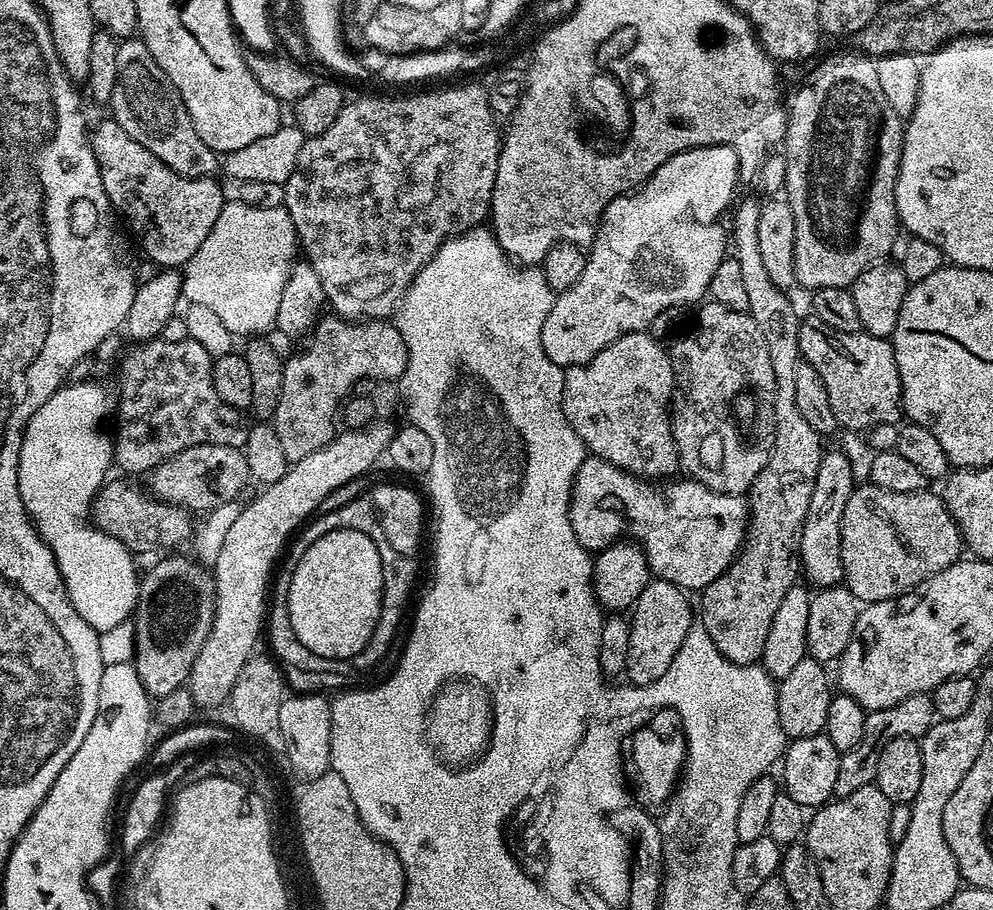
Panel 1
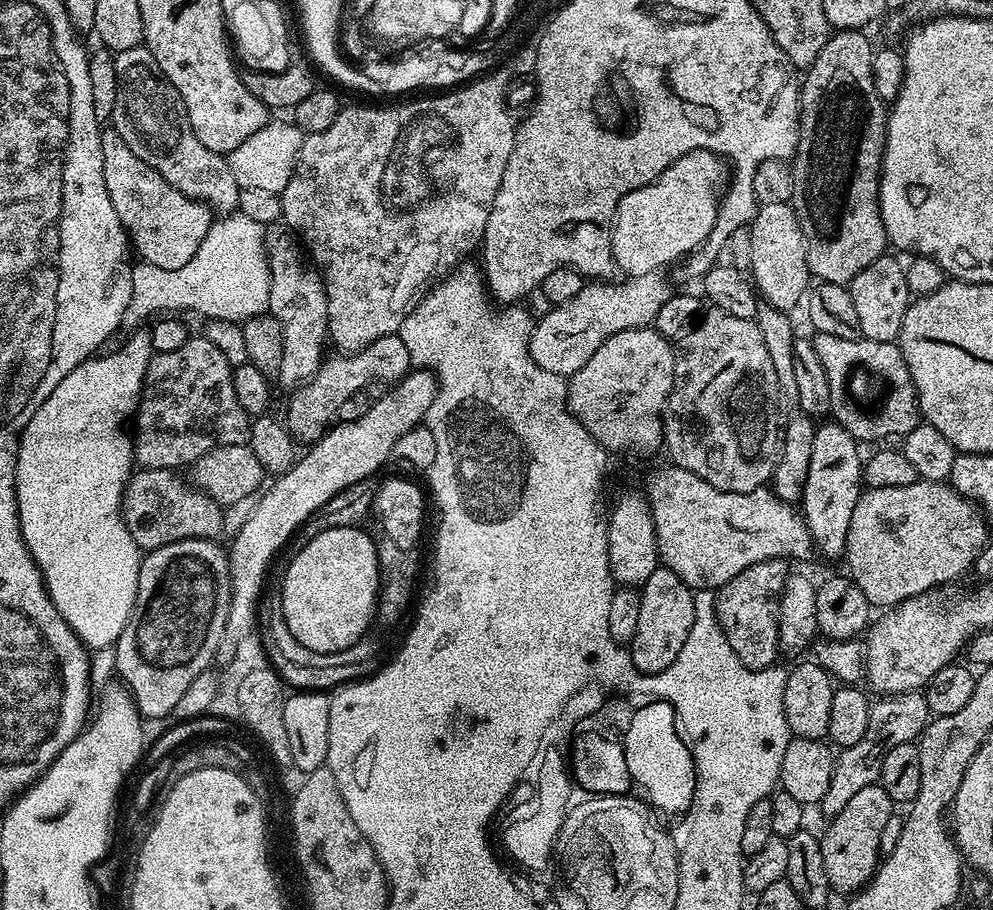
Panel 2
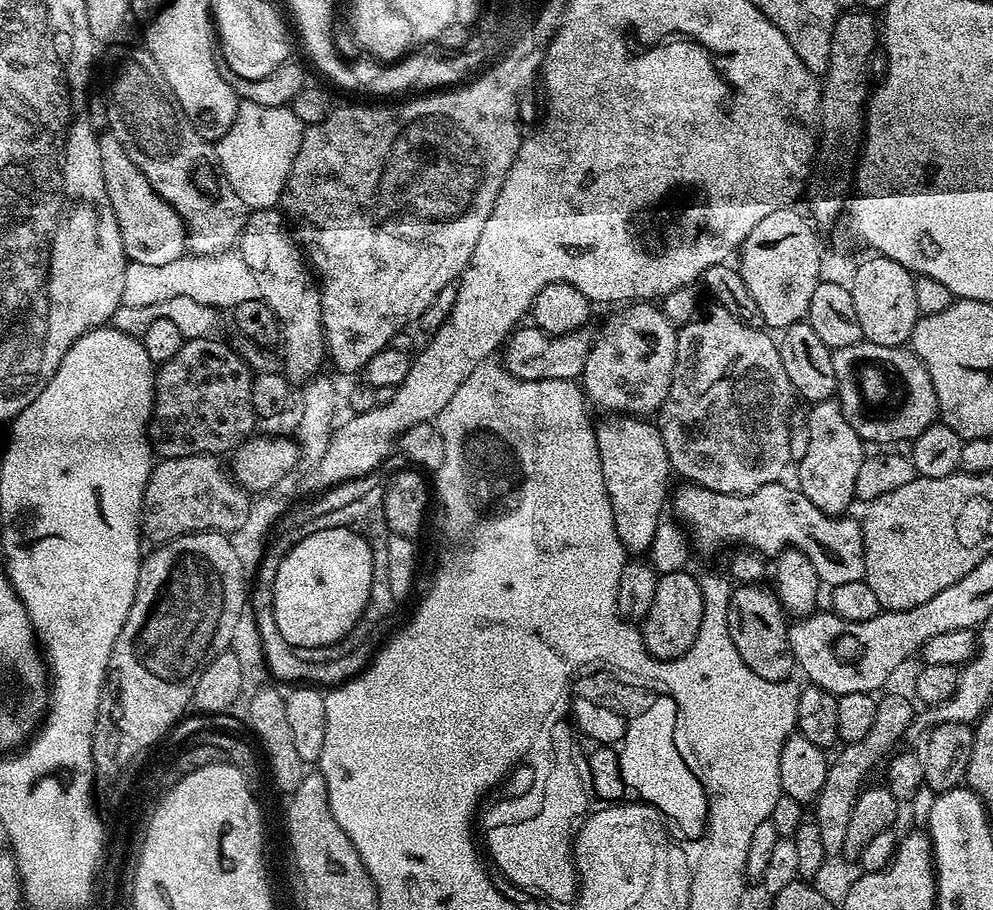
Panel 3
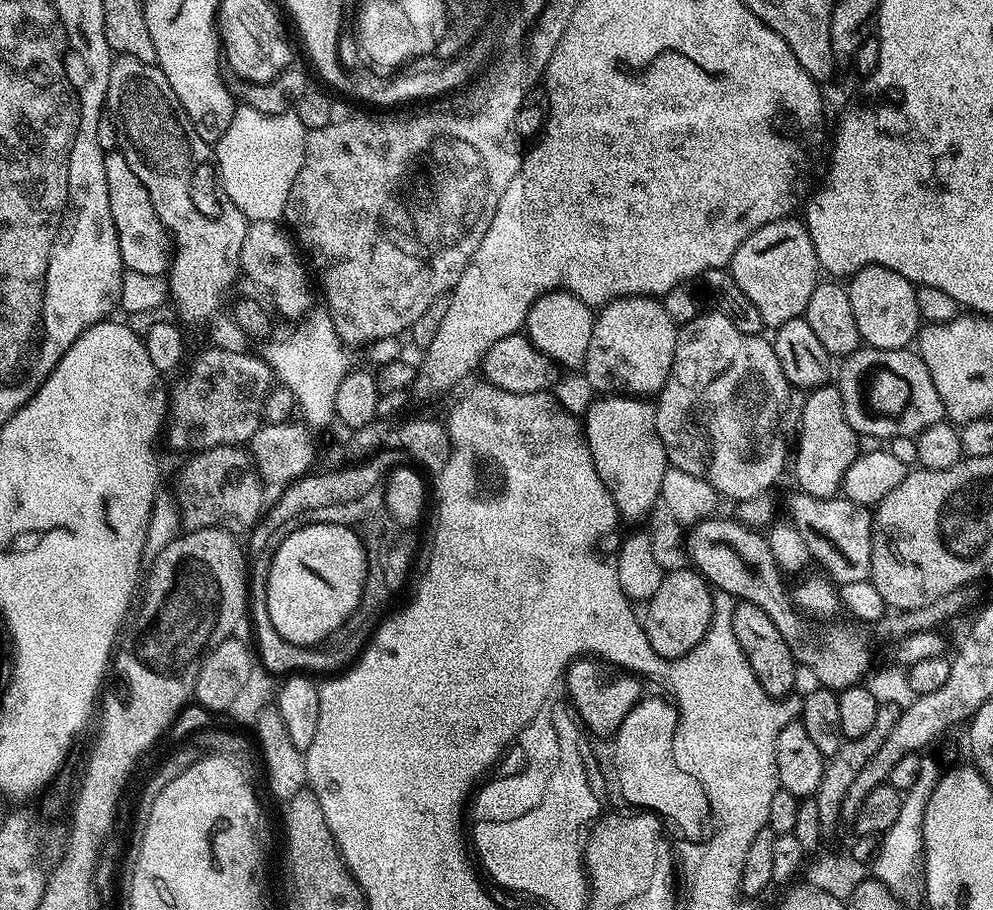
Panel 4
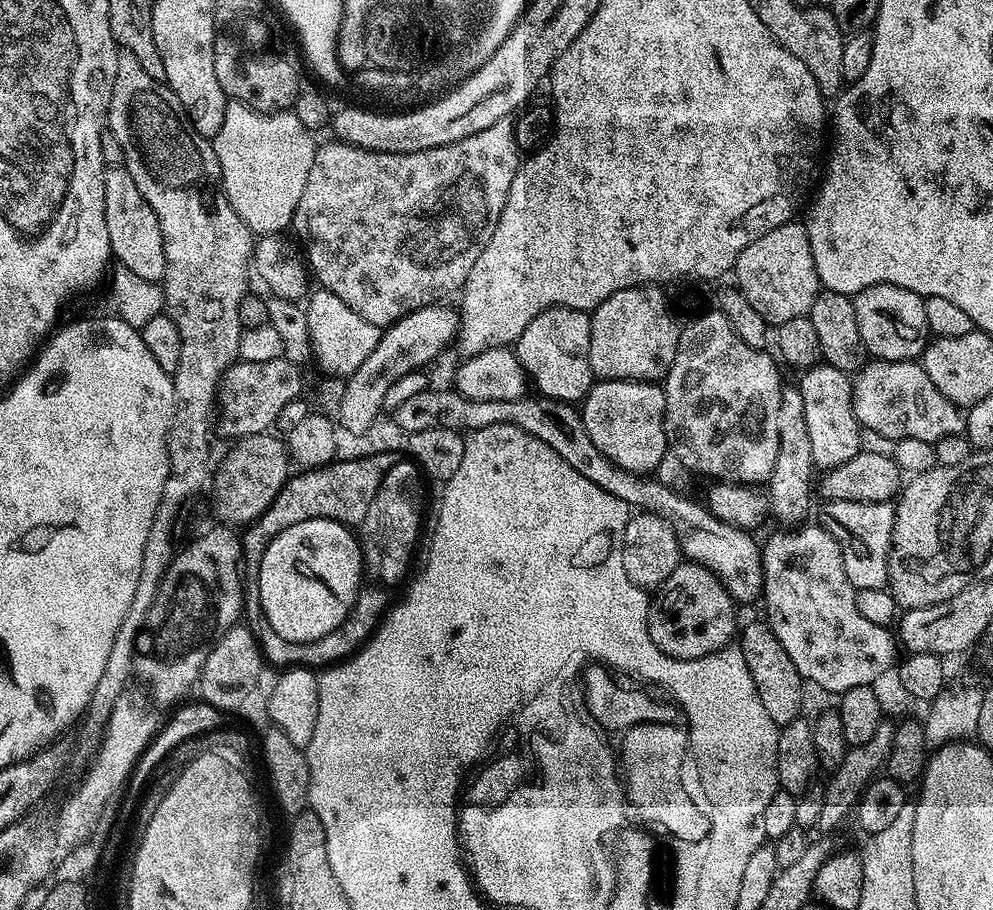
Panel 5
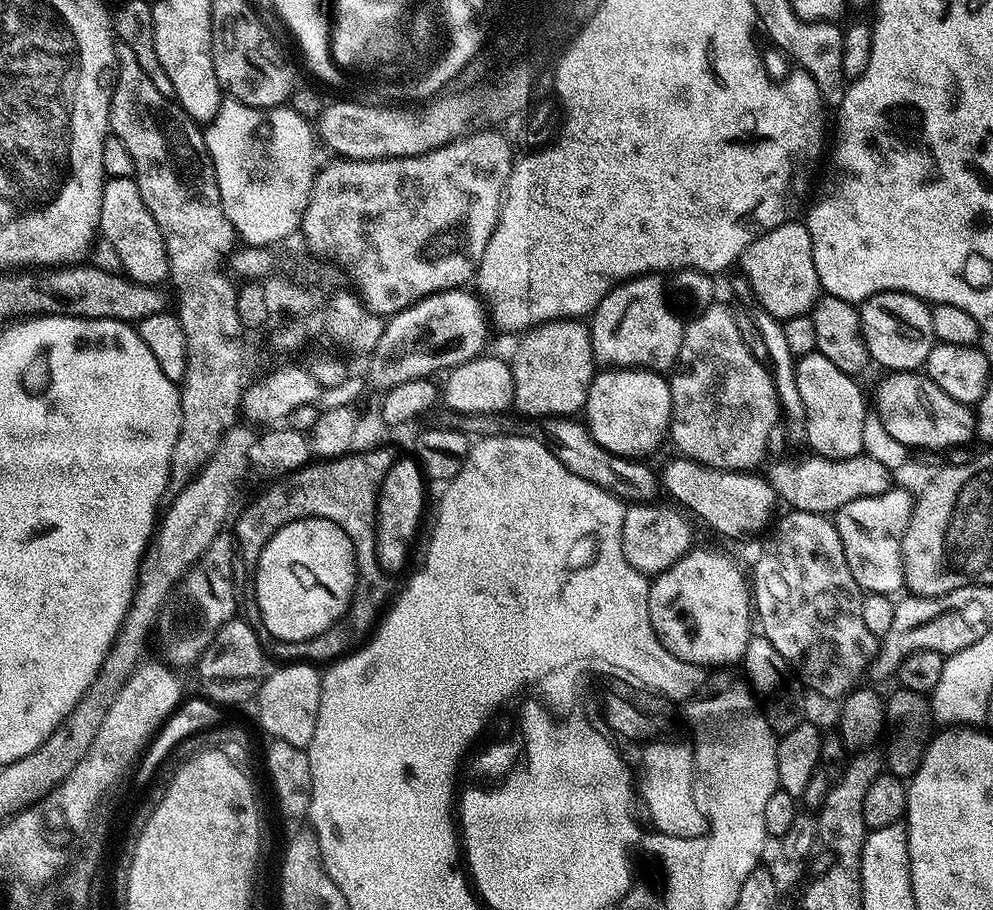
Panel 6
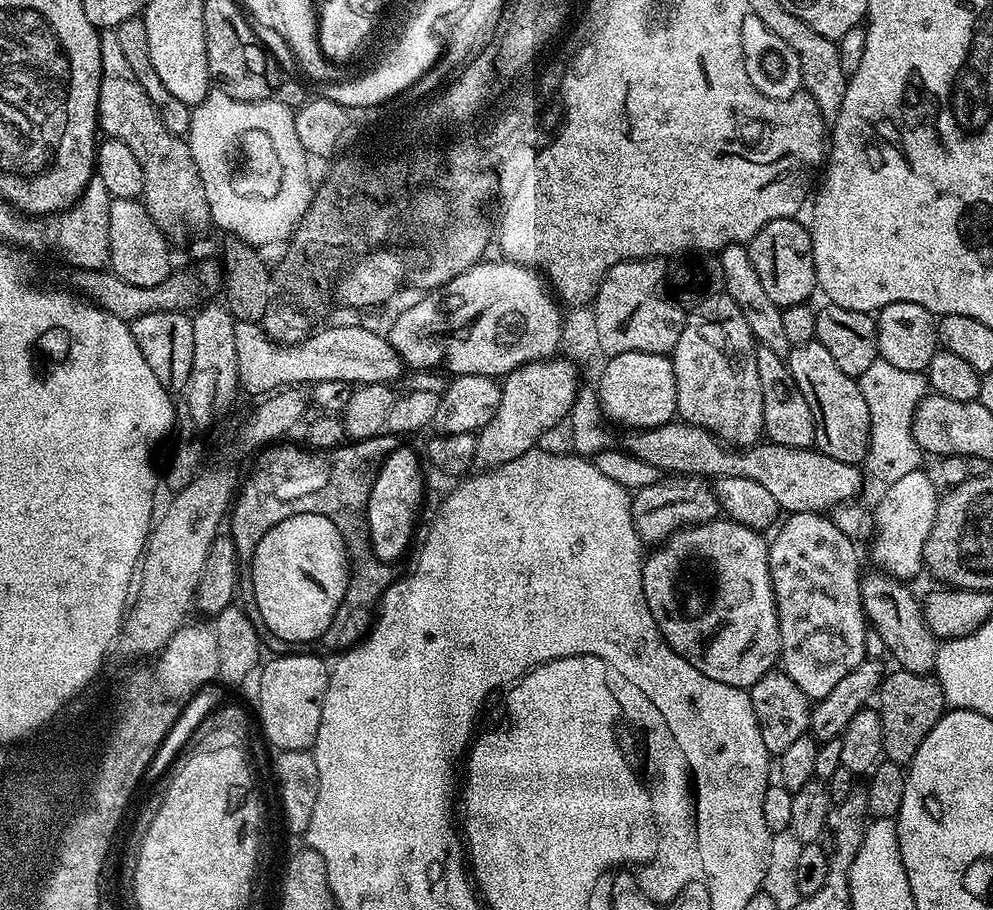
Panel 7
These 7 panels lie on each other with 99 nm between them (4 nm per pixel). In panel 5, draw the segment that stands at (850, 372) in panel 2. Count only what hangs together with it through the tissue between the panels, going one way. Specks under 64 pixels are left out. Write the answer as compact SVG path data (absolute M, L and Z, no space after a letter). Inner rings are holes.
M873 359L865 364L859 372L855 373L852 380L852 409L861 429L874 430L893 442L906 438L918 438L935 445L947 436L961 435L966 428L965 413L941 394L938 386L934 386L934 382L930 382L923 363L916 360Z

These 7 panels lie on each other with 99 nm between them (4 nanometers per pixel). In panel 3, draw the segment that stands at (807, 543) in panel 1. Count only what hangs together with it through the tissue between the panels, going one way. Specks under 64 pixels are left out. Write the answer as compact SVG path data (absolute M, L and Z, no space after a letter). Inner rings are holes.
M839 399L823 400L807 410L808 445L800 456L799 490L818 506L818 510L831 516L845 515L856 500L854 481L858 466L864 461L862 440L841 410Z

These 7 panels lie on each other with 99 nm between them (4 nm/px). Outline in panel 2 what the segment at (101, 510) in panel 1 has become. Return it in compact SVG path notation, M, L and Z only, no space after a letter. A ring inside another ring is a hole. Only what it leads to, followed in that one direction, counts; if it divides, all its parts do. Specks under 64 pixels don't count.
M140 468L128 477L120 511L124 524L141 550L170 546L183 540L206 540L221 535L224 508L186 480L184 484L180 475L179 471L170 468Z

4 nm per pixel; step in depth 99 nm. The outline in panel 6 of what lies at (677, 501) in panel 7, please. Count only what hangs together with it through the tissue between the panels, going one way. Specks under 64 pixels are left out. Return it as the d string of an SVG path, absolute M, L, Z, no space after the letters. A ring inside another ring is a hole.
M629 503L625 507L622 522L622 550L630 564L645 574L659 574L674 566L674 562L681 560L694 544L692 524L687 520L689 517L671 503L668 503L669 505L656 503Z

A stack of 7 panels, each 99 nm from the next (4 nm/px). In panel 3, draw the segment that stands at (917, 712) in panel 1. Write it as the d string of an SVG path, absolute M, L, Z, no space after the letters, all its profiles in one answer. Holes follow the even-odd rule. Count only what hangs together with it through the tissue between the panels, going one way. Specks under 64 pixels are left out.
M883 696L876 701L874 722L870 725L866 738L858 738L858 742L853 744L844 744L841 752L836 757L834 755L831 757L826 770L826 782L822 782L822 790L816 795L814 821L822 836L822 846L825 847L827 857L839 857L844 849L846 829L850 826L850 814L854 810L854 802L861 794L862 785L865 783L863 780L871 774L872 767L880 759L883 761L897 747L895 744L903 738L912 724L911 699L908 701L904 696Z

